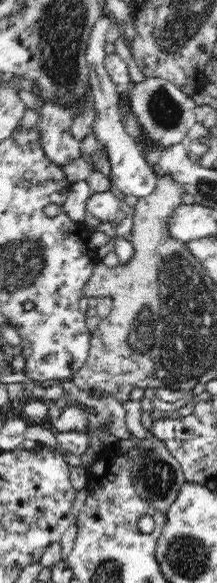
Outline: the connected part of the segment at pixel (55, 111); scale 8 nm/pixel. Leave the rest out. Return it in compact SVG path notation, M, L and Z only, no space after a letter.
M38 100L38 103L41 103L41 109L35 129L47 158L62 168L74 159L83 157L81 142L68 133L74 122L73 114L55 102Z

